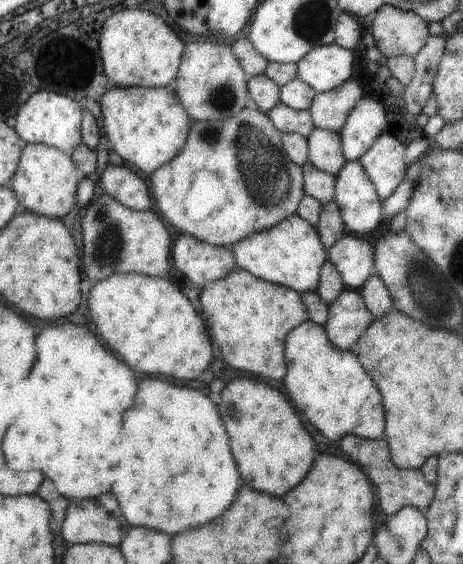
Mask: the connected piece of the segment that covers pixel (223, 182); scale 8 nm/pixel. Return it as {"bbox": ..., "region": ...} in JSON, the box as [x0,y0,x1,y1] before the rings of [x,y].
{"bbox":[150,107,304,249],"region":[[[245,107],[239,115],[221,121],[192,120],[187,144],[179,153],[181,157],[177,155],[177,161],[173,159],[150,174],[157,213],[167,217],[165,221],[175,227],[177,234],[201,237],[201,241],[229,249],[244,237],[271,229],[280,221],[295,216],[299,201],[304,197],[304,174],[302,166],[285,153],[283,135],[260,108]]]}

